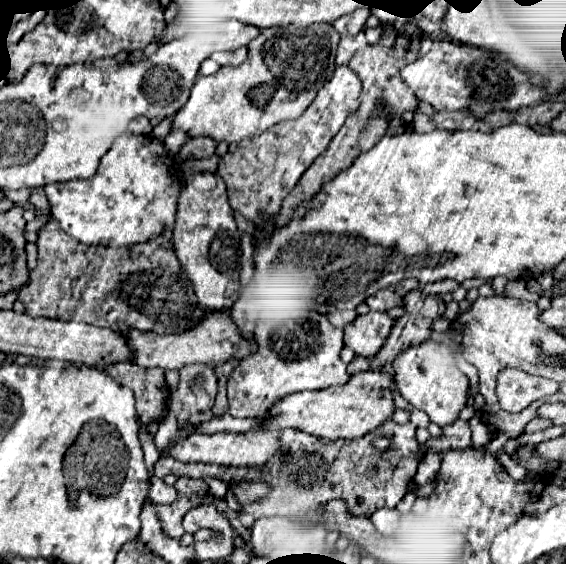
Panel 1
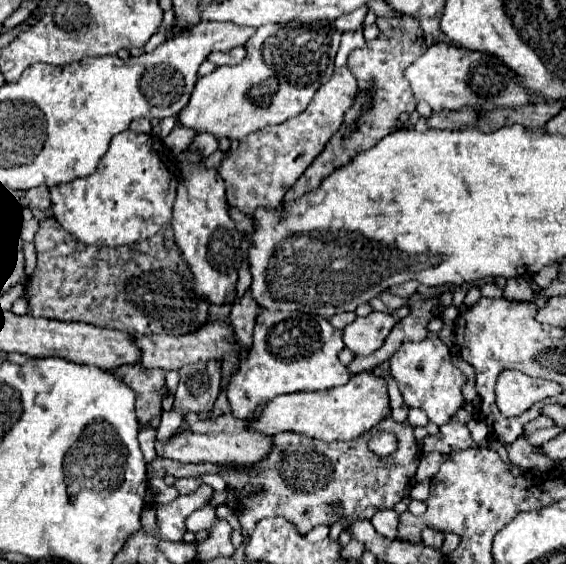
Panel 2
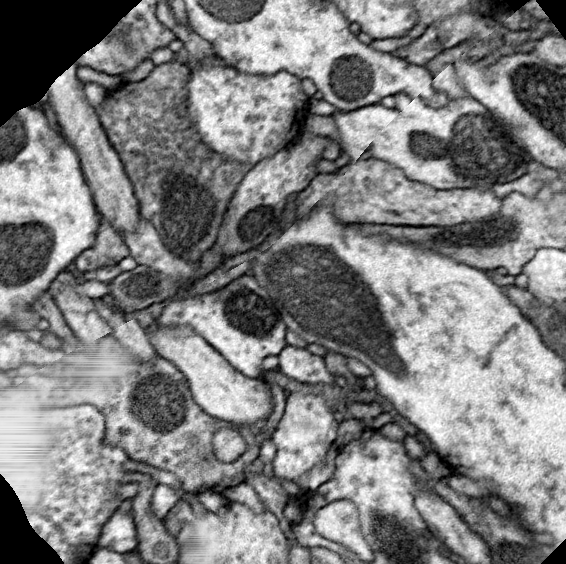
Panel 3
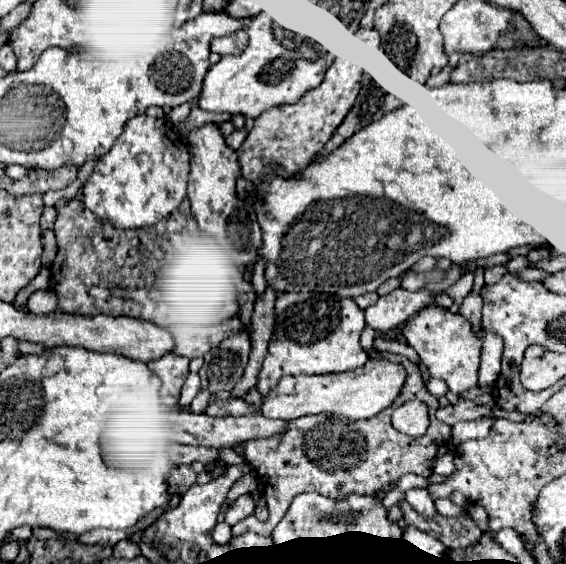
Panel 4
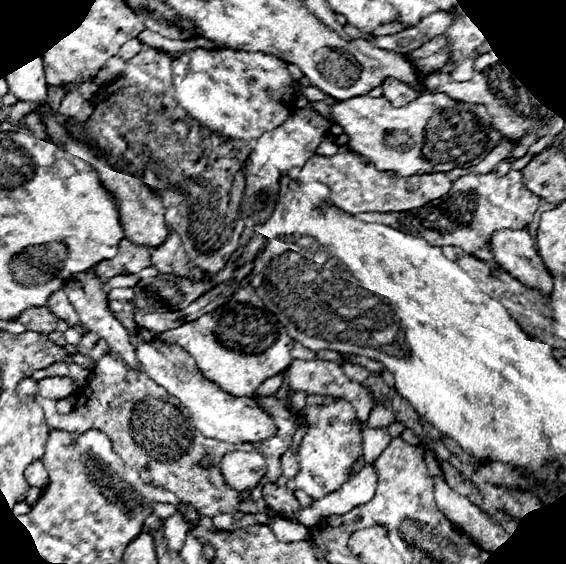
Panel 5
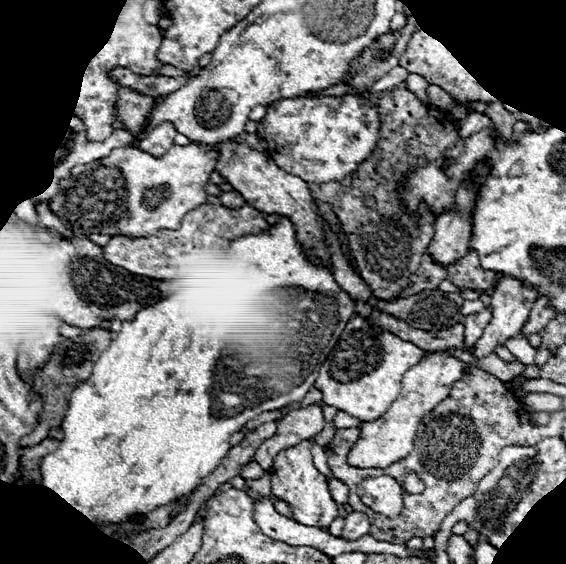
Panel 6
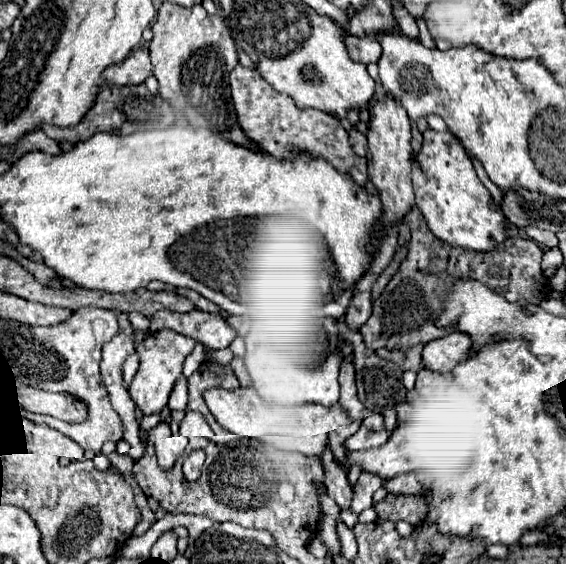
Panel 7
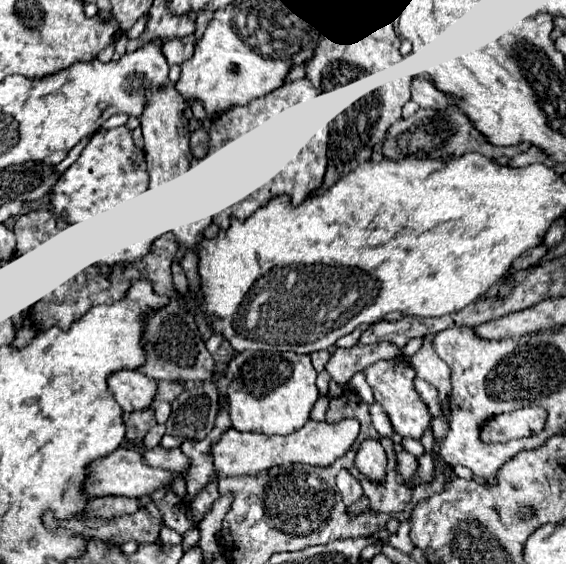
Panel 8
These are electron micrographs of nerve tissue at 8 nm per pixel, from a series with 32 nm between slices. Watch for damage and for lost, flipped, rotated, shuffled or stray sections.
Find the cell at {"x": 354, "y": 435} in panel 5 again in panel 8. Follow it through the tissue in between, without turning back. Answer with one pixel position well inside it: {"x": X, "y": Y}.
{"x": 391, "y": 382}

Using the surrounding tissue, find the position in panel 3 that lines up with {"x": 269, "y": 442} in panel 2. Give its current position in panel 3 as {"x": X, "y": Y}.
{"x": 158, "y": 360}

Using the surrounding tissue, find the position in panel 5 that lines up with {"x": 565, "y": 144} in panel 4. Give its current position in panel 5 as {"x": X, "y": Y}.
{"x": 523, "y": 401}

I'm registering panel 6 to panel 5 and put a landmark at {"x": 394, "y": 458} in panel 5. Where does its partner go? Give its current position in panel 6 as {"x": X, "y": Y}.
{"x": 238, "y": 504}

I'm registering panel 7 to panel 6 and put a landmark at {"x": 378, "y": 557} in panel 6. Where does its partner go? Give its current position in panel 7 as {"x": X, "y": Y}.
{"x": 121, "y": 482}

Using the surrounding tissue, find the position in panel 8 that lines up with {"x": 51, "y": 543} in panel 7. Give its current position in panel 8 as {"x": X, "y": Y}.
{"x": 508, "y": 561}

